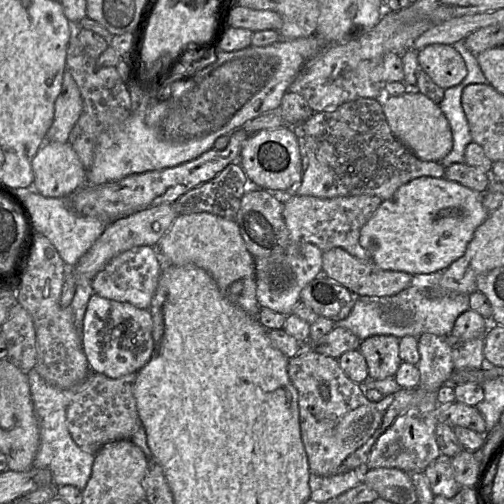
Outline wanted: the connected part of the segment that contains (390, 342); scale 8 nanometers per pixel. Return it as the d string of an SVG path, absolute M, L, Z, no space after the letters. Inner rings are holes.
M393 335L368 337L361 341L358 351L366 361L369 378L373 380L394 377L402 362L399 338Z

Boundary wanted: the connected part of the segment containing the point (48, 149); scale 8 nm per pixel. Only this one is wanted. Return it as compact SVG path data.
M45 142L32 160L32 188L47 198L64 198L86 184L86 169L69 142Z

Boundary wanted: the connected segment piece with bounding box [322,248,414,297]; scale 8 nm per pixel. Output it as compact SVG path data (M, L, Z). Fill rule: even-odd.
M333 248L323 254L322 273L348 289L355 297L393 296L409 287L414 279L409 273L382 270L372 261L361 261L341 248Z

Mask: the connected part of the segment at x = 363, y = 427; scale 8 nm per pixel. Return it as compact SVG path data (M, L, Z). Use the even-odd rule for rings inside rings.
M301 350L299 354L290 358L287 370L290 381L298 392L300 435L310 473L319 476L332 476L365 466L369 453L380 435L399 415L418 405L426 395L423 389L416 386L412 389L399 389L379 402L370 402L364 396L363 385L351 381L341 370L337 359L310 350Z

